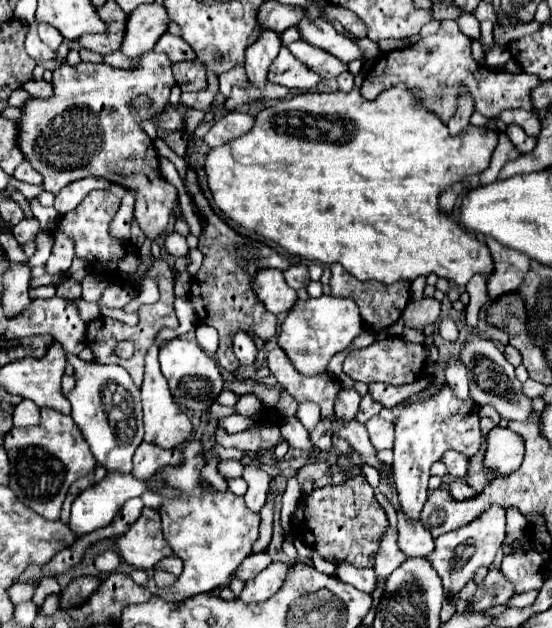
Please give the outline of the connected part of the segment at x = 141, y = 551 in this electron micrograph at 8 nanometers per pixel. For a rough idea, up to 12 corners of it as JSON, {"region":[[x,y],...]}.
{"region":[[144,508],[128,534],[112,538],[124,562],[142,570],[172,554],[160,514]]}

